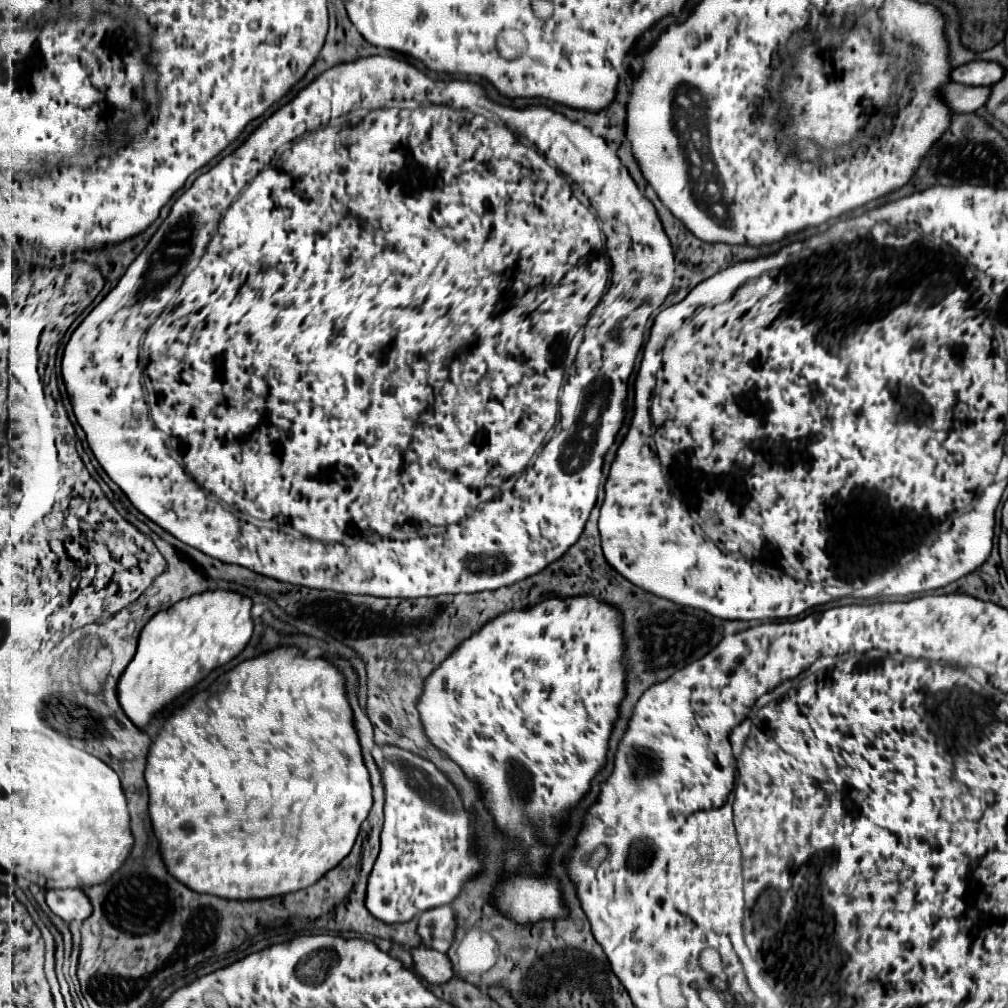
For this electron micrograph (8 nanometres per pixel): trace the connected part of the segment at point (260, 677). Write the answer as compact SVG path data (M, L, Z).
M277 646L265 654L245 660L225 674L225 680L217 678L205 692L191 696L185 706L171 712L163 722L161 732L153 738L147 754L145 780L149 786L149 814L155 834L161 842L161 850L167 868L179 882L191 886L191 890L201 894L215 894L229 900L251 900L251 898L271 898L297 892L315 884L323 874L335 868L353 848L359 834L361 822L367 818L373 796L369 770L361 756L359 736L353 724L353 710L345 692L345 678L337 666L325 658L305 658L297 646Z

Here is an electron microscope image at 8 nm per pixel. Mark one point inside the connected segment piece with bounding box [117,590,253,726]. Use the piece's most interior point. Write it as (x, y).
(178, 647)

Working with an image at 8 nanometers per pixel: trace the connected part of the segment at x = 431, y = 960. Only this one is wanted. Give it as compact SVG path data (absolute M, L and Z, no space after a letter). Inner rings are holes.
M417 948L413 950L413 960L417 974L421 974L429 984L447 984L451 978L455 978L449 958L441 952Z

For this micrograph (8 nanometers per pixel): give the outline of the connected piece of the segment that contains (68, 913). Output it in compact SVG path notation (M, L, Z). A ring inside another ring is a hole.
M49 890L47 904L65 922L83 922L93 912L89 896L83 890Z

